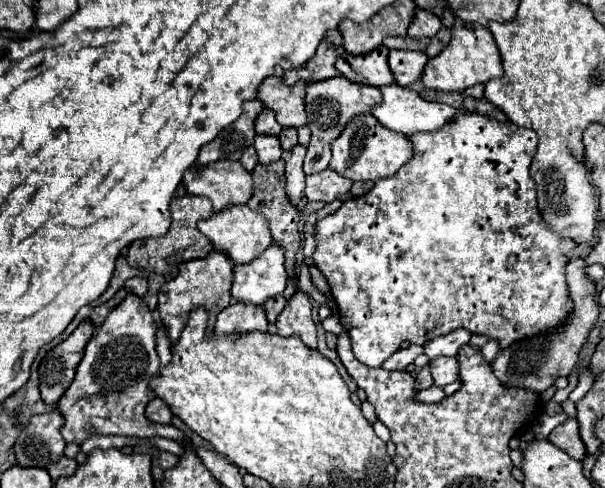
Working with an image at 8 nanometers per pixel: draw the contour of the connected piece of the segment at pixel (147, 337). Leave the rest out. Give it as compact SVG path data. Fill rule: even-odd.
M128 295L104 321L94 337L88 341L84 359L76 369L76 377L64 397L58 401L58 409L64 417L62 437L66 443L82 445L96 435L134 435L134 437L166 437L182 441L186 435L172 425L158 425L144 417L148 401L156 397L150 381L160 371L160 359L156 353L156 321L146 303Z

